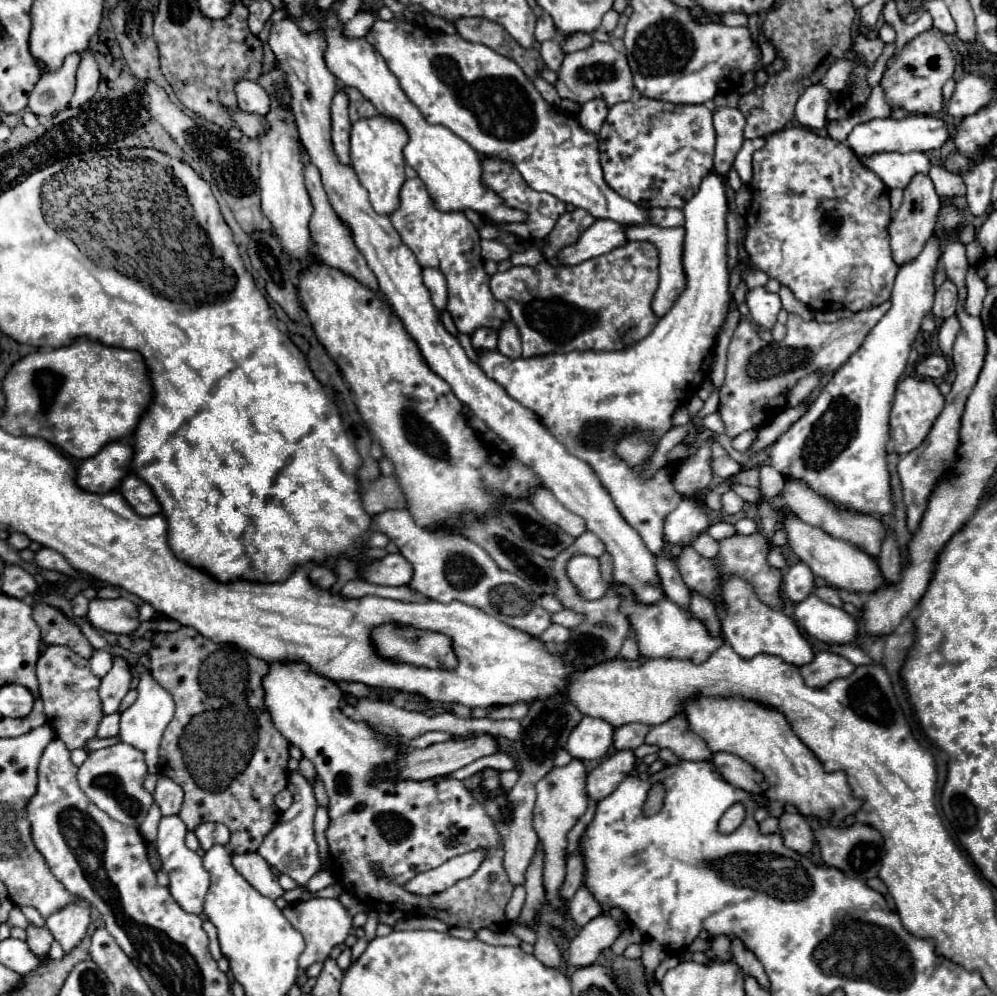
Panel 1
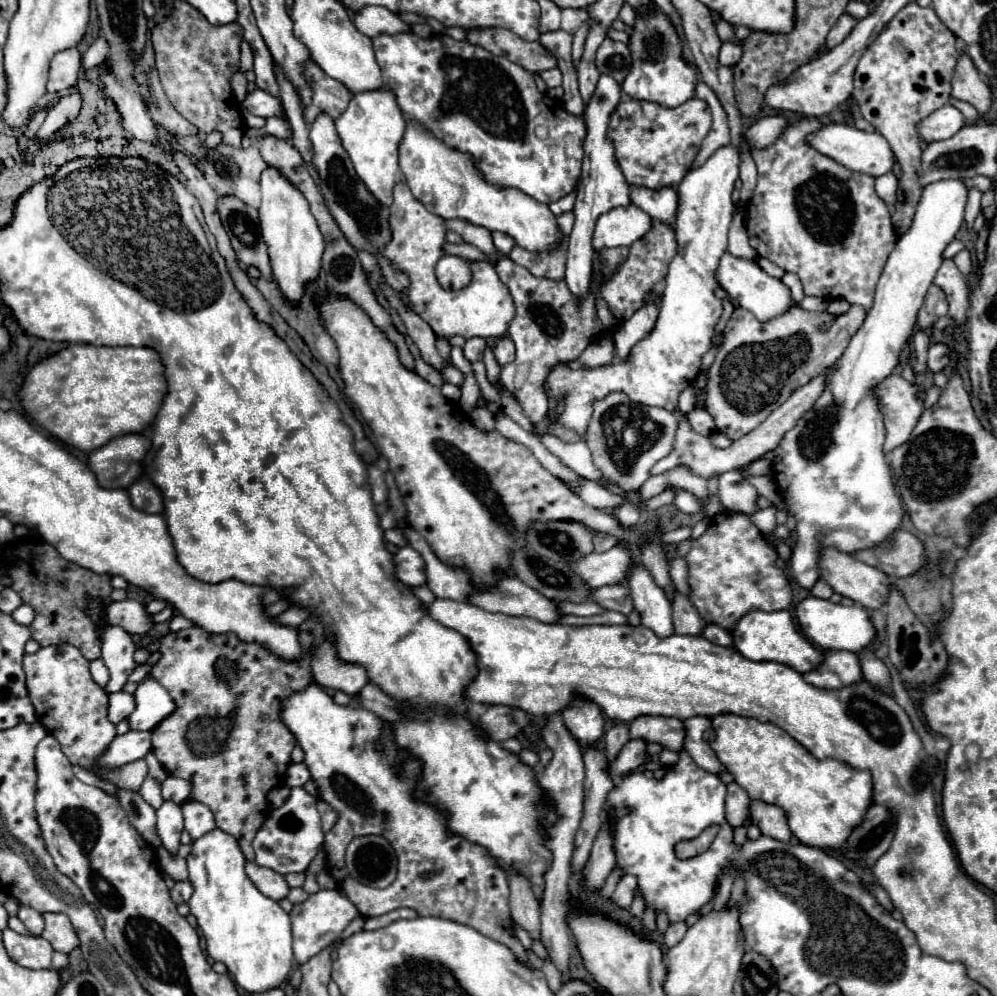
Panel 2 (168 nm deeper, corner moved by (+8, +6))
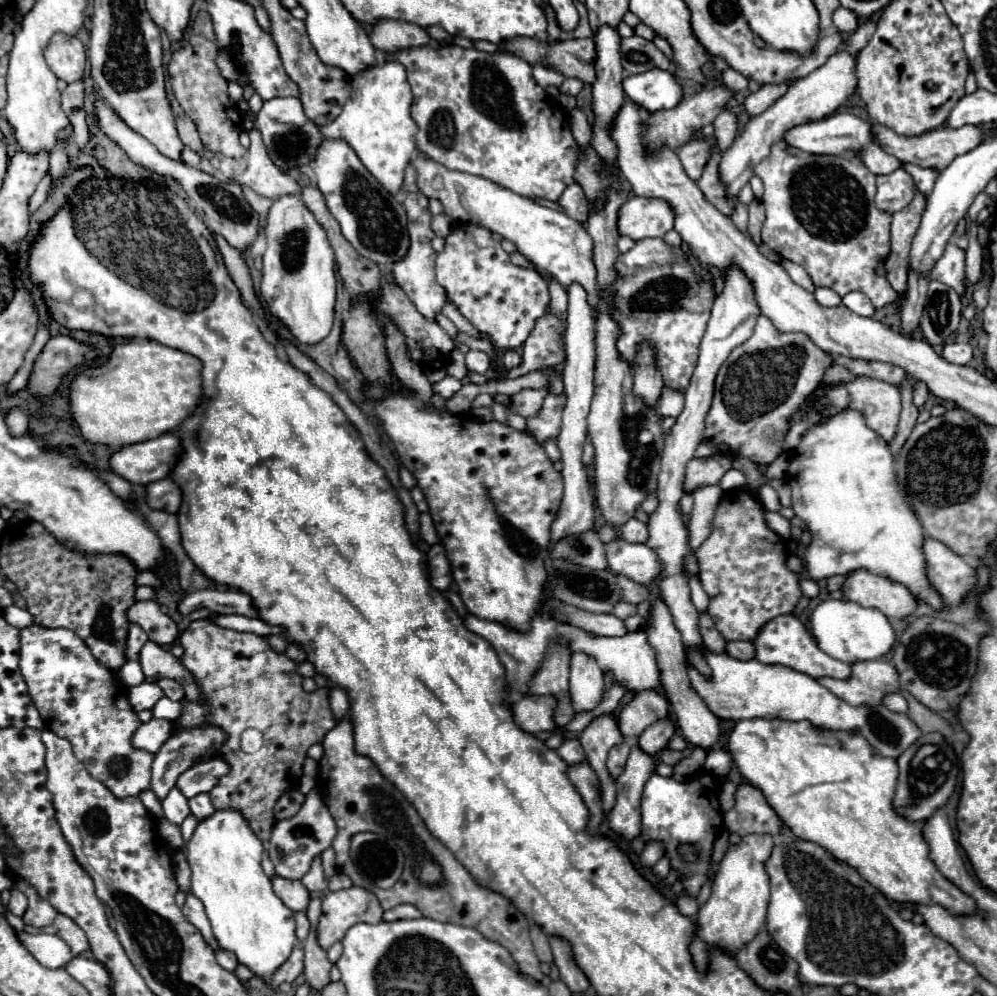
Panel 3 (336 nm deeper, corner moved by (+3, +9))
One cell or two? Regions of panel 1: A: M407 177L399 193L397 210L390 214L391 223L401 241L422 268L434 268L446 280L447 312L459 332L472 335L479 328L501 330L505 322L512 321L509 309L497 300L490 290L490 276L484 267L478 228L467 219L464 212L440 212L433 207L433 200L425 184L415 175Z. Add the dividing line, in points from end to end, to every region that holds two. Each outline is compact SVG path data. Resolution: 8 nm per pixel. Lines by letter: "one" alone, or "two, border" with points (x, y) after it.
A: one

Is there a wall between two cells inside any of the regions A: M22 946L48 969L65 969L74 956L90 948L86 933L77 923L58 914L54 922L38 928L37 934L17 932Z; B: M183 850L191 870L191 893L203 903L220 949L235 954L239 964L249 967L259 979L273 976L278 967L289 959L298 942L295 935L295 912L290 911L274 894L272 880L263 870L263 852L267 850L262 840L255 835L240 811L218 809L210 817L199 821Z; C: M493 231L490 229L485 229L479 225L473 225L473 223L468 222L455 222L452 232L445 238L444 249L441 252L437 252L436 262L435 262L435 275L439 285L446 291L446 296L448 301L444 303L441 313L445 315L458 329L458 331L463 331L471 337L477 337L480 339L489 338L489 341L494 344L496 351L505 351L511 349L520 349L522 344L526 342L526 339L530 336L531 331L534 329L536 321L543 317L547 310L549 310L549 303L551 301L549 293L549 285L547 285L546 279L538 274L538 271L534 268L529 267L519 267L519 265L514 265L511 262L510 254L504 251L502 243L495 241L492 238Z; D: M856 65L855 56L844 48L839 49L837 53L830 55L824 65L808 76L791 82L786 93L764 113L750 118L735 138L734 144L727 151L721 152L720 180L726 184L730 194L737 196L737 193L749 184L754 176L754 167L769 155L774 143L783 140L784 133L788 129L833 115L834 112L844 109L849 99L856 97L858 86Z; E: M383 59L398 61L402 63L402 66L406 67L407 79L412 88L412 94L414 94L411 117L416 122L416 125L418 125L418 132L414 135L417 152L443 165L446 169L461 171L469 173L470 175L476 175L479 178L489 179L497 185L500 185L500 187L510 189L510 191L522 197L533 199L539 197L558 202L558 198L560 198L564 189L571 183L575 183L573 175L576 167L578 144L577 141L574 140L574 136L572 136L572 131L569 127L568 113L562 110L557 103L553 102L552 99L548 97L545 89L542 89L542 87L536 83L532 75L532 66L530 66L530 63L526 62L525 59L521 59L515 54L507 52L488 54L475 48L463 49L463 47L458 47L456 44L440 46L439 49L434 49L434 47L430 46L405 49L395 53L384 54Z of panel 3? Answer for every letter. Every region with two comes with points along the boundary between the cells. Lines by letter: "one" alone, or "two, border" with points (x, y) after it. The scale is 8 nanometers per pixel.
A: two, border (38, 932), (56, 934), (65, 942), (74, 955)
B: one
C: two, border (449, 299), (469, 323), (485, 337)
D: one
E: one

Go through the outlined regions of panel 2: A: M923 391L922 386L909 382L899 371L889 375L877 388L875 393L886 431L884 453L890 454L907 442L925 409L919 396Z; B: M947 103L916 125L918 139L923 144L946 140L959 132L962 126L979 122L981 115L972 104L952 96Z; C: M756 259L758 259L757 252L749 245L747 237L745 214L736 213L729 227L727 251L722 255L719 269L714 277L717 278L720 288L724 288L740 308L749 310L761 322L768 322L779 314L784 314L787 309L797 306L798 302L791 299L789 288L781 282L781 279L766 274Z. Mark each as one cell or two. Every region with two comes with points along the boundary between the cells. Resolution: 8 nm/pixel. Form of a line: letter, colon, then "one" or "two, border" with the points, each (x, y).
A: one
B: two, border (948, 105), (954, 106), (963, 115), (966, 124)
C: two, border (725, 251), (728, 251), (735, 257), (755, 259)

